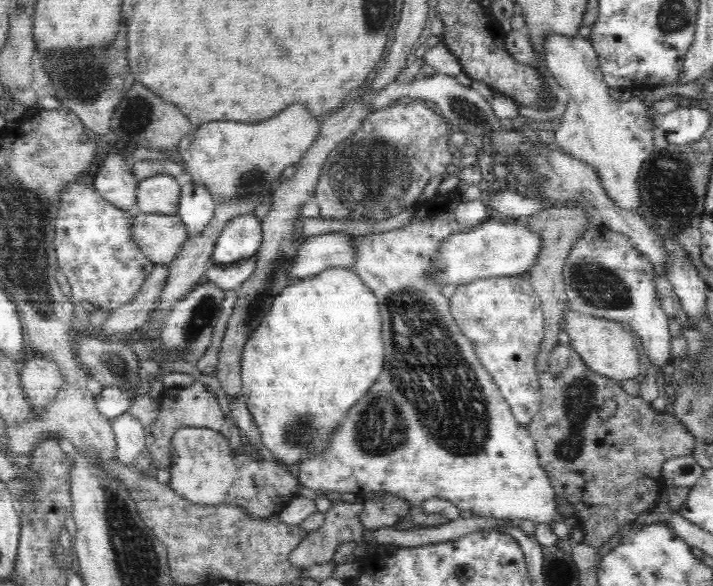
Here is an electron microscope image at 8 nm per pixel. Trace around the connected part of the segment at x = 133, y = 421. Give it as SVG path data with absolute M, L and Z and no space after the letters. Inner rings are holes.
M128 412L114 418L111 422L118 444L117 460L120 460L122 465L134 465L140 453L145 449L145 428L143 424L136 417L128 415Z

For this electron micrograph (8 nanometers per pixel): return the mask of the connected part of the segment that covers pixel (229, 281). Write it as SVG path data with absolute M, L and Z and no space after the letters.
M257 255L250 256L246 260L224 267L212 263L206 271L204 281L209 281L222 290L237 289L254 272L256 259Z

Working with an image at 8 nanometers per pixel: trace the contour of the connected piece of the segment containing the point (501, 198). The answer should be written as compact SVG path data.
M518 189L514 190L514 192L504 190L504 192L496 194L494 198L490 198L490 204L498 212L506 214L506 218L529 217L531 214L541 212L546 206L542 199L525 196L522 192L518 192Z

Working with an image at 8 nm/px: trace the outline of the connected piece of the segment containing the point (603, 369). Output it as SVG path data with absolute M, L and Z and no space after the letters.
M569 309L566 310L563 318L564 329L570 337L571 348L581 356L588 368L616 381L641 377L643 370L640 368L634 336L624 330L622 322L602 319Z

